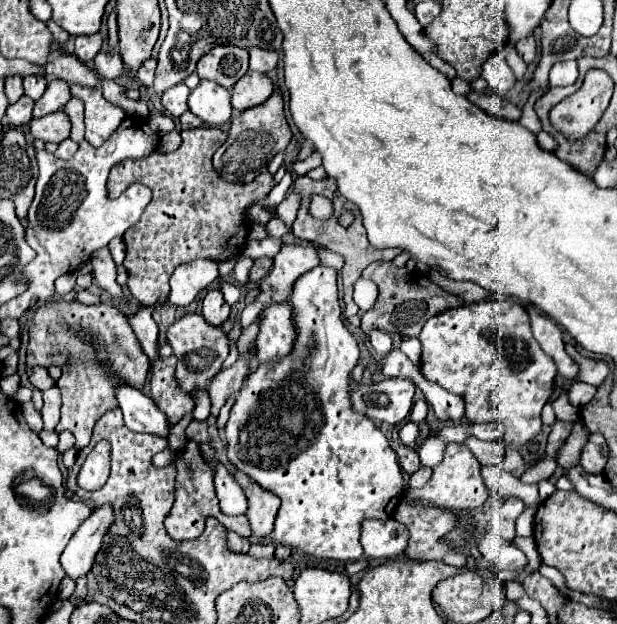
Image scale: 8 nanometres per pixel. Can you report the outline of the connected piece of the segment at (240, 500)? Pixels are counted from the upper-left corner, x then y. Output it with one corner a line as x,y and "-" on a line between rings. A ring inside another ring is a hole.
197,442
201,456
207,466
213,470
213,484
215,484
215,494
219,498
219,508
223,514
247,514
247,498
241,486
235,482
233,474
215,458
213,454
213,444
211,442

